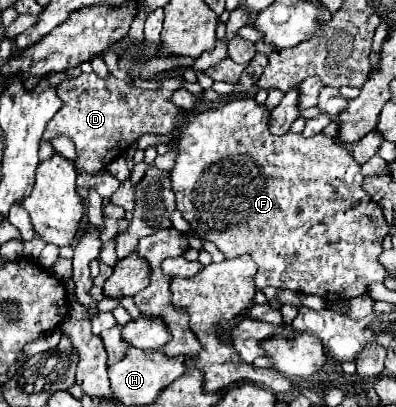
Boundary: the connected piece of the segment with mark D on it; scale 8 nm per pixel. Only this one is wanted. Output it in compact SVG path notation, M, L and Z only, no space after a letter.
M95 72L81 74L79 78L69 78L57 86L57 96L61 98L61 110L51 118L43 134L45 142L57 136L67 136L73 140L77 150L77 170L87 174L97 174L115 156L127 152L139 136L143 134L167 134L183 120L183 112L169 102L171 94L183 84L179 74L159 76L159 90L141 90L119 82L109 74L107 80L99 78Z

